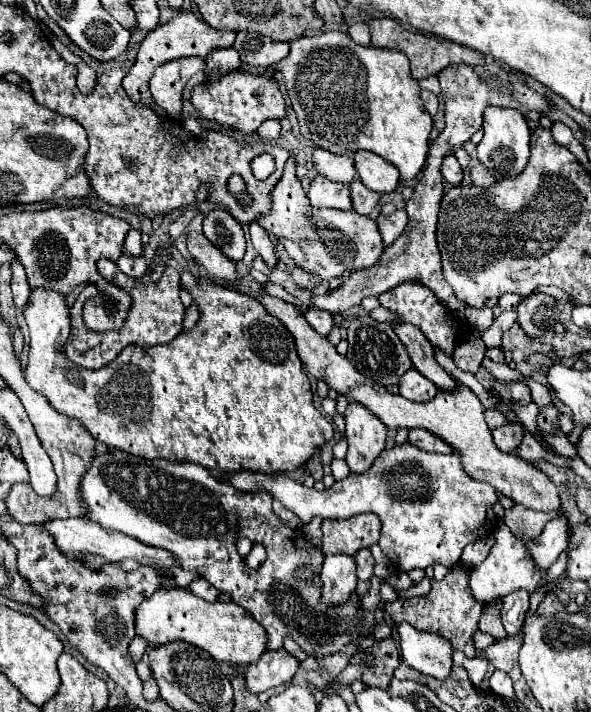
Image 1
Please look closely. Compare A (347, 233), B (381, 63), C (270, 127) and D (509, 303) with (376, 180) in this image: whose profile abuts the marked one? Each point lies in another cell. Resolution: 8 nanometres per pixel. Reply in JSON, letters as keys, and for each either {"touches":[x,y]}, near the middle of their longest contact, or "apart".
{"A":"apart","B":{"touches":[382,158]},"C":"apart","D":"apart"}

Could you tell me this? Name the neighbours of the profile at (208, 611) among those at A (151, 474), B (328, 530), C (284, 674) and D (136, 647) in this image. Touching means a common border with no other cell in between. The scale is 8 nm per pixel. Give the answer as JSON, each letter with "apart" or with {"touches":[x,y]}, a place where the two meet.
{"A":{"touches":[254,620]},"B":"apart","C":{"touches":[256,661]},"D":{"touches":[144,638]}}

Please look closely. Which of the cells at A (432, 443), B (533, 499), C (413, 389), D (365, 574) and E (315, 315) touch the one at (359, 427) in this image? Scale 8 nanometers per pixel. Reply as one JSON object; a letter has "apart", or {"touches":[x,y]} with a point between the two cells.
{"A":"apart","B":{"touches":[370,412]},"C":"apart","D":"apart","E":"apart"}

